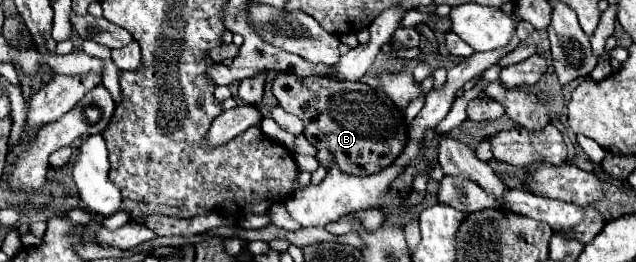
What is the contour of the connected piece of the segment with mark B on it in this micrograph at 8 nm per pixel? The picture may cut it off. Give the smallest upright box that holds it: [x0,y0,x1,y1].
[272,74,406,176]

